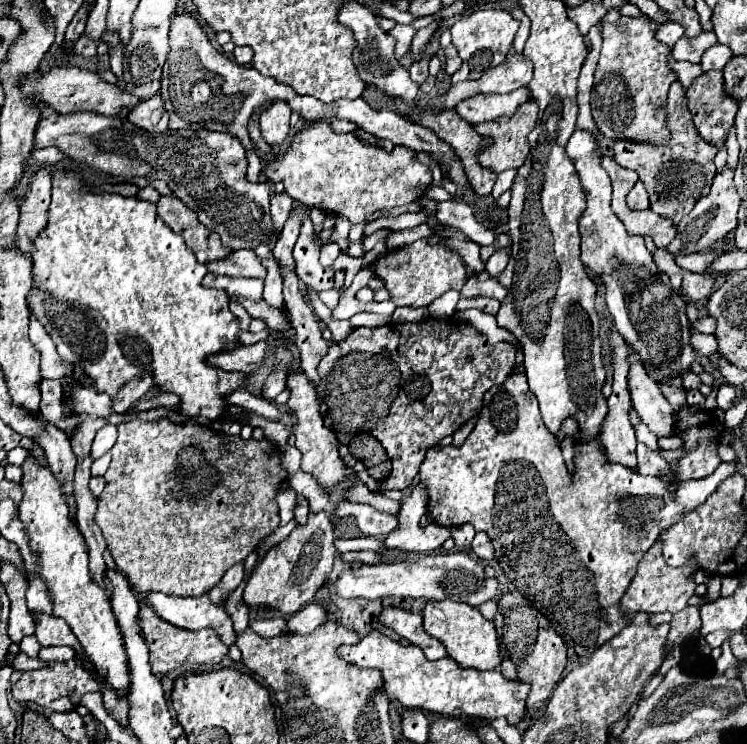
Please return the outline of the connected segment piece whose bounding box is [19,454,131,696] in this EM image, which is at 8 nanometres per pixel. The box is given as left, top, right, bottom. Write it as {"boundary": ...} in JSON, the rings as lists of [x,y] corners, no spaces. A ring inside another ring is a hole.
{"boundary":[[[29,454],[23,468],[23,500],[21,500],[21,518],[27,526],[31,546],[41,552],[43,562],[43,580],[51,586],[55,594],[53,614],[67,620],[73,634],[79,638],[85,656],[95,664],[97,672],[123,696],[129,694],[131,674],[125,654],[125,642],[117,624],[117,618],[111,610],[107,592],[97,586],[89,574],[87,544],[81,538],[79,528],[69,518],[67,502],[61,494],[59,480],[51,474],[49,466],[39,466],[39,462]]]}

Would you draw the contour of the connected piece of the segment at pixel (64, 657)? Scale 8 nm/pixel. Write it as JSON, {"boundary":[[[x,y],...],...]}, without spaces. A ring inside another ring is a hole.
{"boundary":[[[67,646],[41,648],[39,660],[43,660],[47,666],[43,666],[39,670],[33,670],[33,672],[23,672],[21,678],[17,680],[15,688],[11,690],[13,698],[17,702],[21,702],[21,704],[35,702],[41,708],[47,708],[47,710],[53,710],[53,712],[71,712],[73,705],[75,709],[80,704],[84,694],[103,688],[103,684],[97,682],[87,670],[83,670],[81,666],[77,666],[73,650],[67,648]]]}

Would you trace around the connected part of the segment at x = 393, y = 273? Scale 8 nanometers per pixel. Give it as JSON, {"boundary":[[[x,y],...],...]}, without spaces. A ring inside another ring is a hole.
{"boundary":[[[419,240],[397,250],[387,250],[371,264],[371,272],[379,280],[383,280],[387,292],[391,294],[391,300],[397,306],[413,308],[429,306],[447,290],[461,290],[467,280],[467,268],[461,256],[445,244],[429,244],[429,240]]]}

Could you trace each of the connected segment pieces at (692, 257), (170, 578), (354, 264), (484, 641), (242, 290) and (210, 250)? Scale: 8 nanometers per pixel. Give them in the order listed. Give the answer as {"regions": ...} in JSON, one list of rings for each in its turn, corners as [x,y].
{"regions":[[[[695,252],[695,254],[675,254],[675,262],[679,268],[685,268],[689,272],[697,272],[697,274],[705,274],[705,268],[711,264],[711,258],[715,258],[715,254],[723,254],[723,252]]],[[[159,418],[153,422],[143,422],[143,420],[123,422],[117,428],[119,428],[119,440],[111,448],[113,460],[111,460],[107,474],[103,476],[107,484],[105,484],[105,490],[101,492],[101,496],[97,498],[99,506],[95,512],[95,522],[99,524],[119,570],[123,570],[141,592],[163,592],[167,596],[207,594],[233,564],[243,562],[247,558],[247,554],[253,552],[257,548],[257,544],[263,538],[267,538],[271,532],[275,532],[275,528],[279,526],[279,506],[277,506],[275,496],[289,474],[281,468],[281,450],[271,440],[265,440],[265,438],[263,440],[255,440],[255,438],[243,440],[239,434],[237,436],[217,434],[211,428],[201,428],[199,424],[177,426],[169,418]]],[[[340,254],[339,257],[335,260],[334,264],[331,266],[331,269],[334,271],[344,270],[345,274],[345,281],[343,288],[339,292],[343,292],[347,289],[350,284],[352,283],[356,274],[361,271],[362,269],[362,257],[351,257],[347,256],[346,254]]],[[[427,602],[423,610],[425,630],[433,638],[437,638],[445,648],[447,654],[461,666],[461,668],[475,668],[475,670],[495,670],[501,666],[503,658],[499,652],[499,640],[497,632],[491,620],[483,618],[481,612],[473,606],[467,606],[463,602]]],[[[207,272],[203,282],[205,288],[219,288],[225,290],[229,296],[245,296],[251,300],[259,300],[263,294],[263,280],[257,278],[231,278],[231,276],[219,276],[213,272]]],[[[163,196],[157,202],[157,214],[175,234],[179,234],[185,240],[195,258],[203,264],[223,260],[233,252],[231,248],[225,248],[221,244],[219,234],[203,226],[197,220],[197,214],[193,210],[187,210],[187,206],[183,206],[179,198]]]]}

